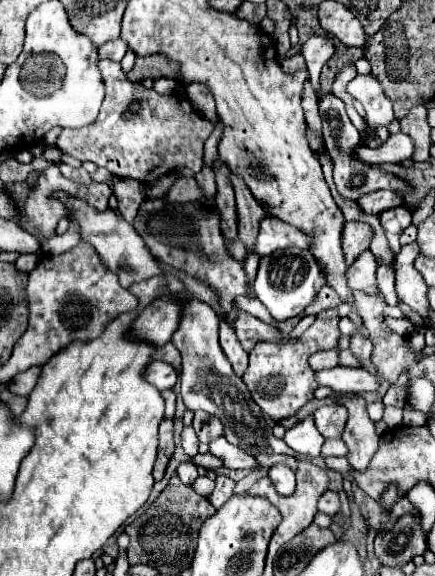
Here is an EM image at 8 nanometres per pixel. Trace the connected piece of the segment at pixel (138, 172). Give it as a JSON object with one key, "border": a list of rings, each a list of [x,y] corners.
{"border":[[[104,59],[98,63],[98,69],[106,85],[98,119],[80,129],[64,129],[56,139],[56,147],[80,161],[106,167],[116,177],[142,183],[152,183],[176,167],[190,167],[194,173],[200,173],[204,165],[204,141],[214,127],[182,95],[160,95],[142,83],[128,81],[120,63]]]}

